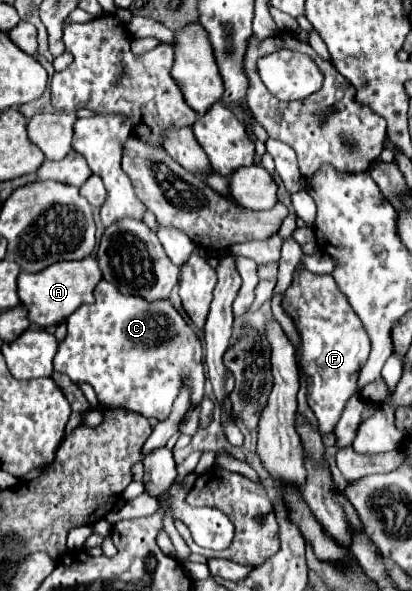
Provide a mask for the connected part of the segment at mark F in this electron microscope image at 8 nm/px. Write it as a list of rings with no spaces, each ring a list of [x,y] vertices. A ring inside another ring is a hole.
[[[305,268],[295,270],[293,282],[285,290],[281,306],[291,316],[301,338],[297,358],[307,380],[309,408],[319,420],[321,434],[331,434],[347,398],[355,392],[357,372],[367,362],[371,350],[369,336],[331,274],[313,274]]]

